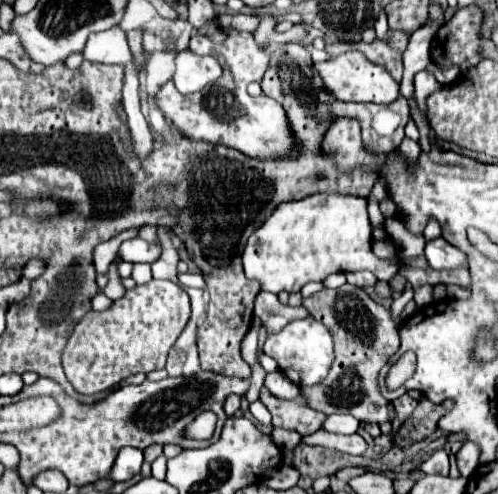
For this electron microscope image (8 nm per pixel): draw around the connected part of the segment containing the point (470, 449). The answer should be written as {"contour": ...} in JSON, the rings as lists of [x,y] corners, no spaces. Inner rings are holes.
{"contour":[[[464,442],[464,446],[456,454],[456,464],[458,464],[458,470],[460,470],[462,476],[470,476],[474,472],[474,468],[478,466],[478,448],[476,448],[476,444]]]}

